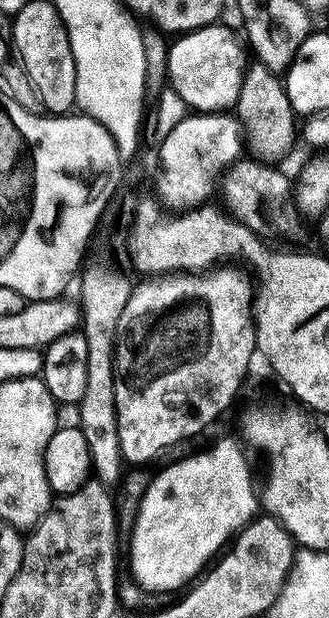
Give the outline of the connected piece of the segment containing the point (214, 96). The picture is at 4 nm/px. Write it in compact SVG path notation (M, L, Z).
M214 25L186 31L169 43L169 70L167 79L172 90L177 91L186 108L197 113L221 113L236 104L247 58L239 40L229 27Z

